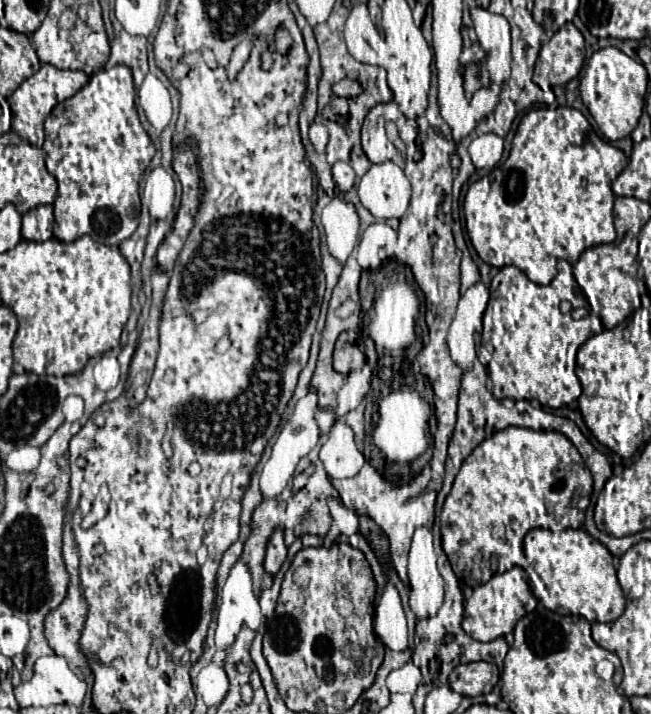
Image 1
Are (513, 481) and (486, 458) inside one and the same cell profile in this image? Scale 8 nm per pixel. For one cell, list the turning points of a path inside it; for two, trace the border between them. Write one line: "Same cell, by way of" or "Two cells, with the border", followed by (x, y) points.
Same cell, by way of (506, 485)

